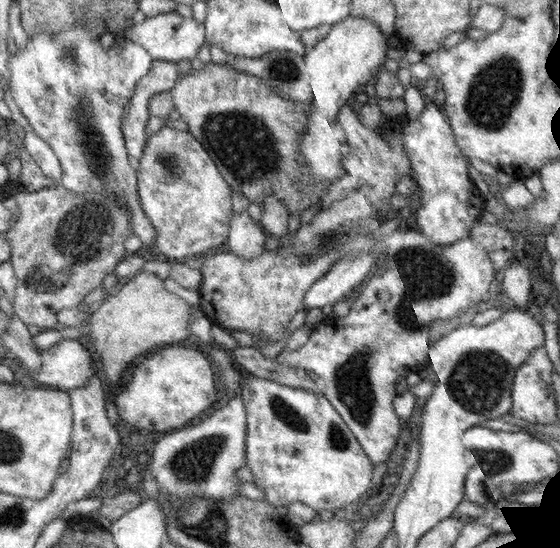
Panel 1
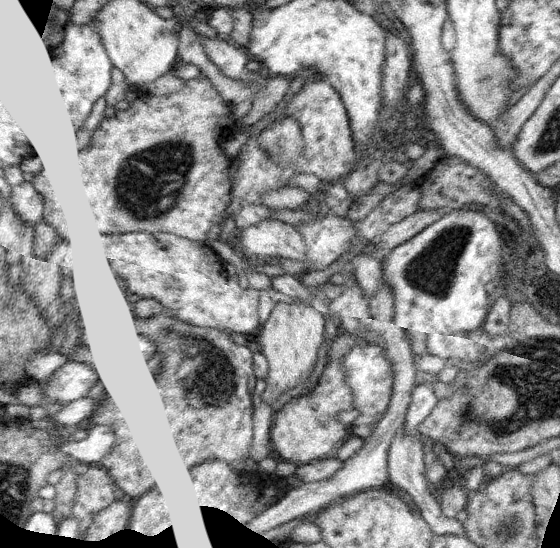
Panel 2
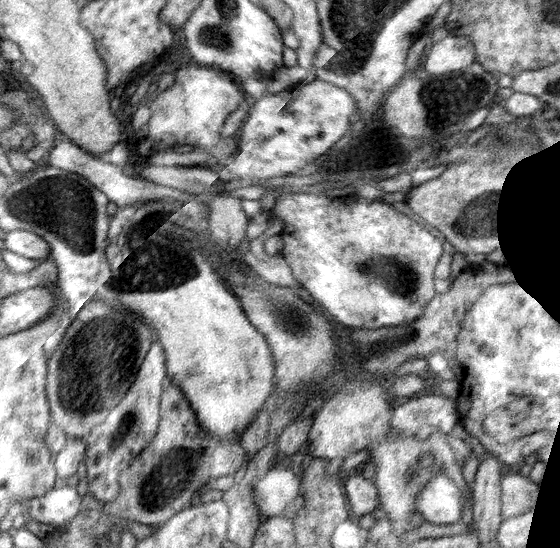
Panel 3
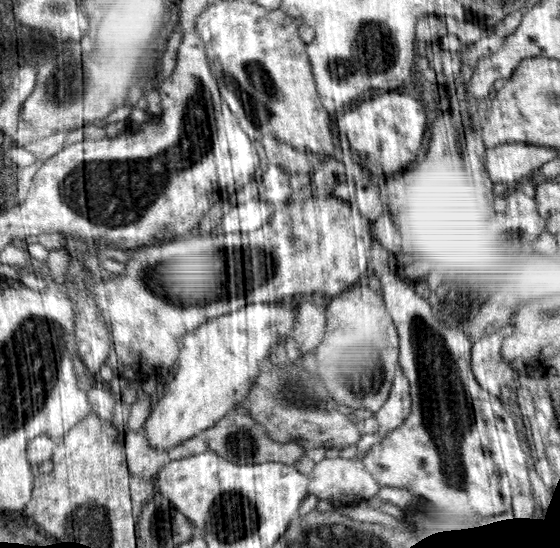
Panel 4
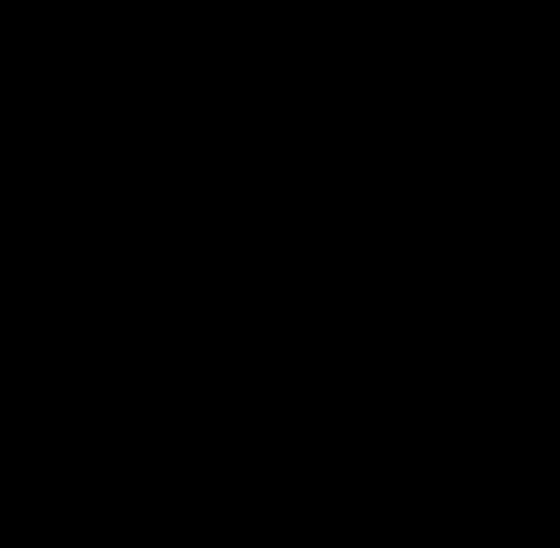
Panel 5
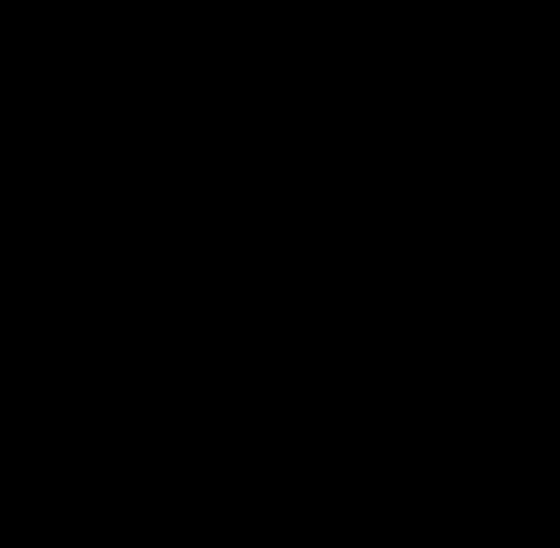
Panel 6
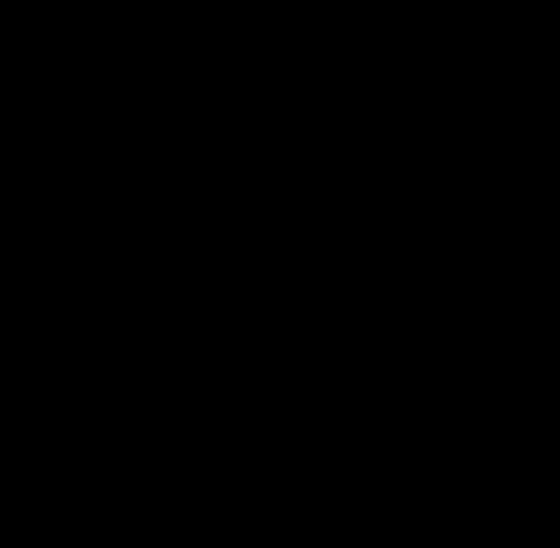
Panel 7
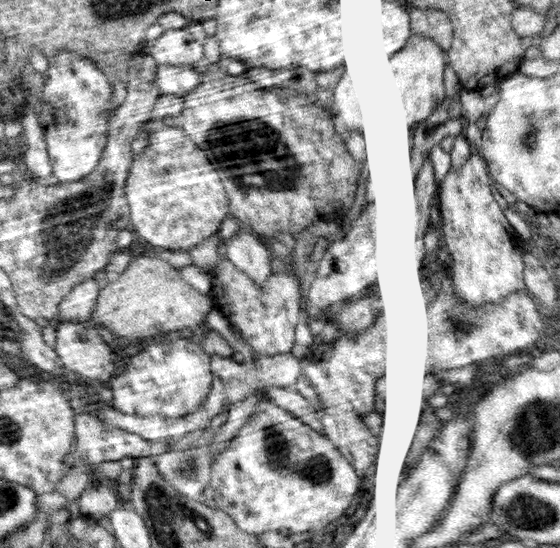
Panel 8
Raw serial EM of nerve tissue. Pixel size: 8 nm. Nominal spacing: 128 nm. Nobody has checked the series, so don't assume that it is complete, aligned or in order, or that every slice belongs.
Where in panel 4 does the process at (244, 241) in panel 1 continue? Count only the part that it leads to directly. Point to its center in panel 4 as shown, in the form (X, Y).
(307, 328)

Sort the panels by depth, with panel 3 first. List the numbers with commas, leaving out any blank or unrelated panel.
3, 4, 1, 8, 2

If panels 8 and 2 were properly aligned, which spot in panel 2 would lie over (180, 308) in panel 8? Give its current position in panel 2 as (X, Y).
(312, 339)

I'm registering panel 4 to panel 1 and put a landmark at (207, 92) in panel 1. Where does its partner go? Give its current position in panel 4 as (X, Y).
(318, 431)

